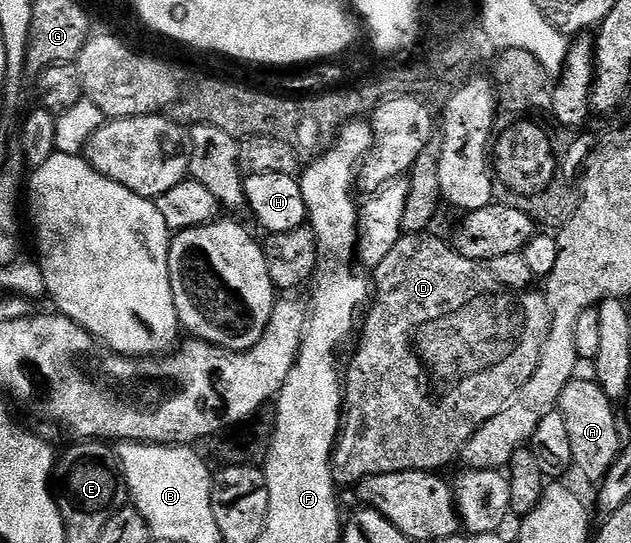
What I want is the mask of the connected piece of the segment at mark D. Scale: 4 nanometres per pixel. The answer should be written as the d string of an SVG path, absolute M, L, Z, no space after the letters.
M430 232L425 233L408 233L399 242L397 247L393 247L393 251L389 251L389 255L385 255L385 259L381 262L378 269L373 273L373 300L370 302L369 308L366 310L365 316L361 321L361 329L363 325L363 334L359 337L359 346L355 349L355 354L351 357L351 362L345 365L345 384L343 387L343 408L345 412L341 417L341 432L337 438L337 444L333 452L333 472L335 474L336 486L351 485L358 486L360 481L373 475L385 475L386 473L400 473L401 471L413 471L421 469L424 471L443 471L443 468L450 463L451 460L458 458L462 454L465 443L469 443L469 439L482 425L489 423L489 419L493 419L493 415L497 415L507 406L513 399L513 395L517 395L517 391L521 391L521 387L525 387L525 383L529 383L529 379L537 371L537 363L541 359L541 351L545 347L545 343L549 339L549 331L551 330L551 308L547 302L546 296L542 292L536 291L512 291L505 288L501 283L497 283L497 279L493 279L490 268L486 264L470 261L465 259L459 253L455 252L450 244L447 245L439 237L431 237Z

